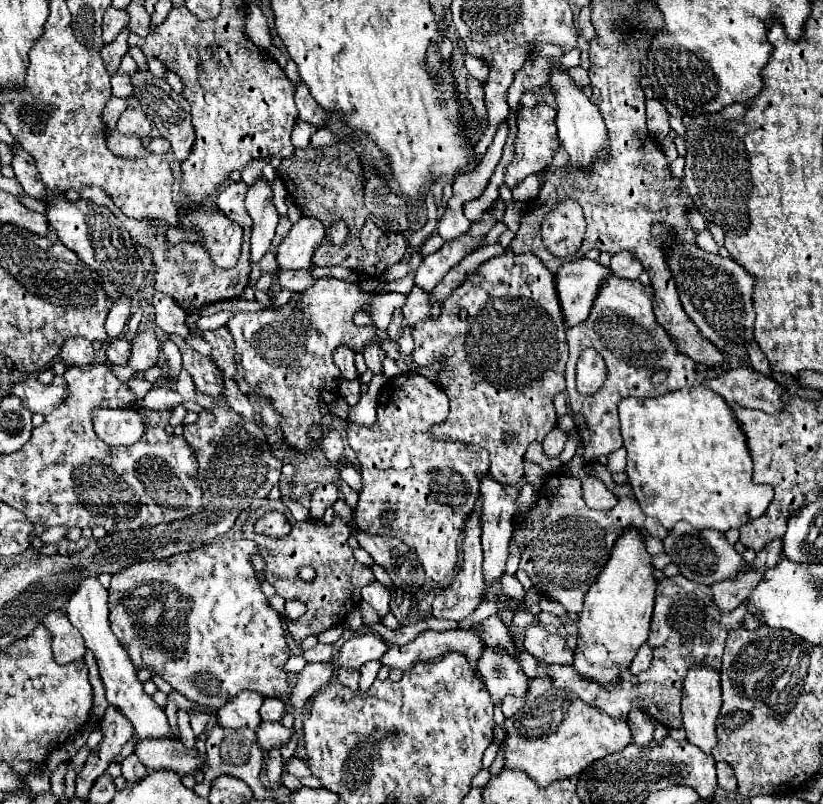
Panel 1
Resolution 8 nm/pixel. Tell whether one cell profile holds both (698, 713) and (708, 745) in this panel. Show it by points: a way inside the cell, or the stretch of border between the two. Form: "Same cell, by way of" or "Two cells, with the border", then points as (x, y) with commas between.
Same cell, by way of (699, 730)

